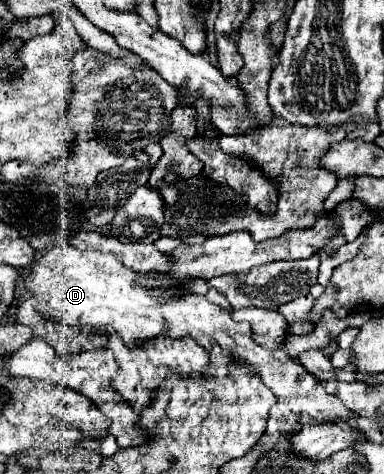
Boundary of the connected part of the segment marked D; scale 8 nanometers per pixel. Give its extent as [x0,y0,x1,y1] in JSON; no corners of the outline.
[26,246,358,454]

